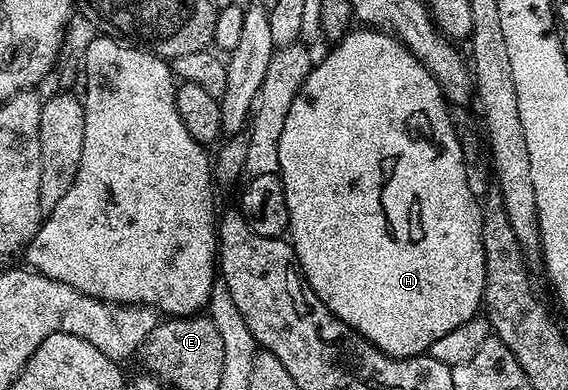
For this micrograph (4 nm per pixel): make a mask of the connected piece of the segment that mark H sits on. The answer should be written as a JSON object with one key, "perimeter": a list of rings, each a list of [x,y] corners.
{"perimeter":[[[359,26],[354,30],[348,31],[342,40],[334,45],[335,48],[323,61],[316,63],[309,75],[305,78],[303,85],[297,90],[297,98],[293,98],[293,106],[289,106],[289,114],[285,117],[285,126],[281,129],[281,142],[277,146],[277,158],[279,159],[278,178],[285,186],[285,206],[289,206],[289,243],[295,250],[295,257],[299,259],[299,267],[303,269],[303,276],[309,282],[309,286],[325,302],[325,306],[341,322],[345,322],[354,332],[361,333],[367,341],[375,348],[379,348],[386,356],[402,358],[405,356],[418,356],[426,353],[441,334],[449,334],[449,330],[457,330],[459,324],[464,324],[470,320],[476,319],[483,303],[483,291],[487,281],[487,263],[485,262],[485,250],[483,249],[483,210],[480,201],[475,200],[475,192],[471,189],[471,184],[467,181],[467,164],[468,161],[462,154],[462,148],[459,145],[459,139],[452,124],[453,116],[449,111],[449,105],[439,89],[438,82],[425,70],[421,61],[410,52],[398,38],[391,35],[386,30],[372,30],[367,26]]]}

